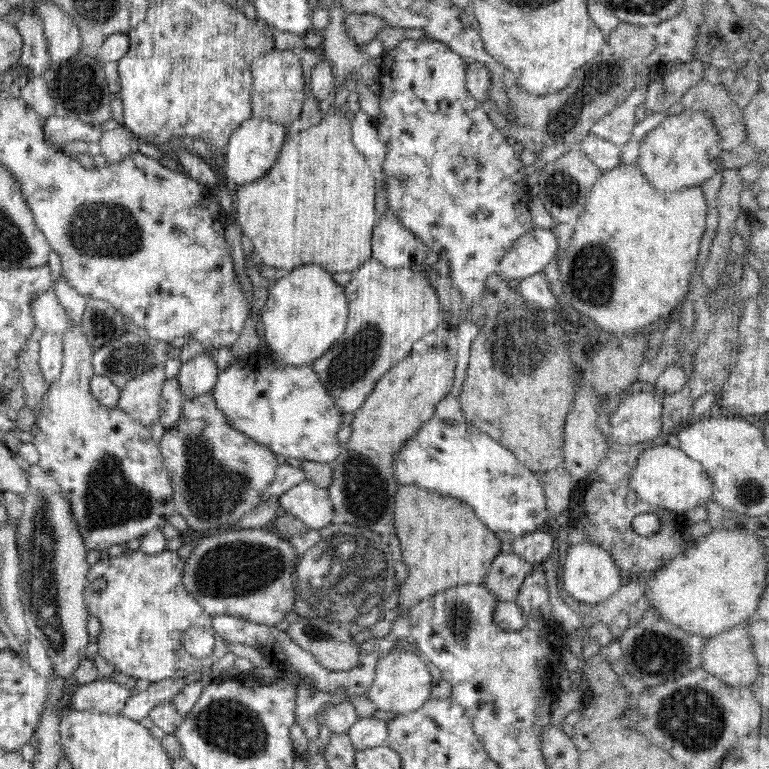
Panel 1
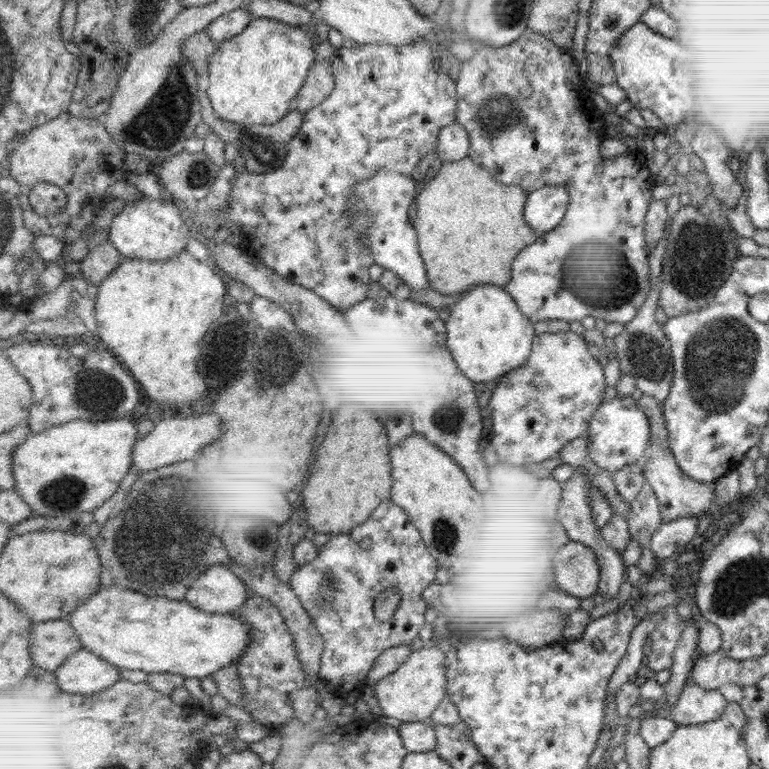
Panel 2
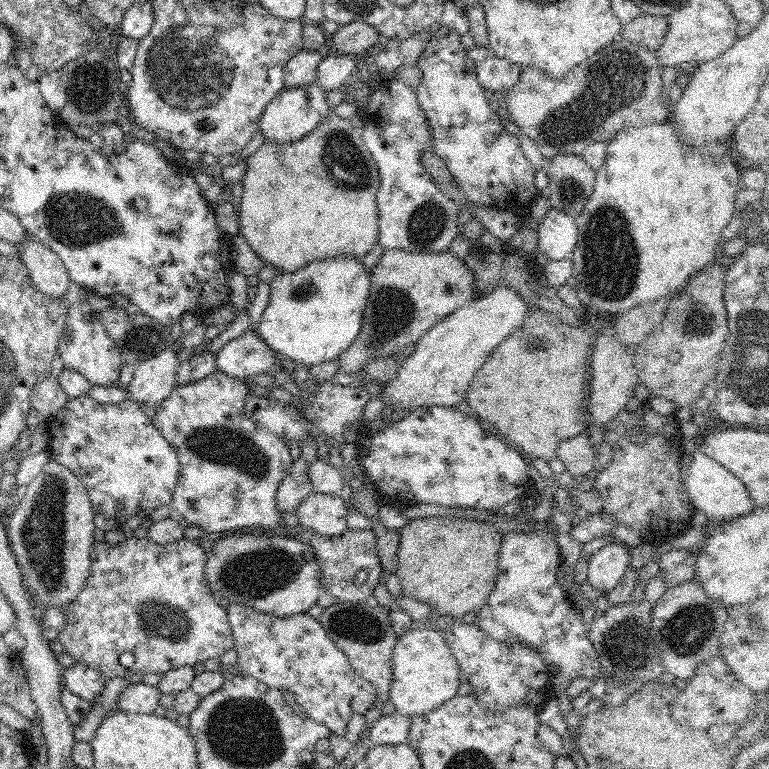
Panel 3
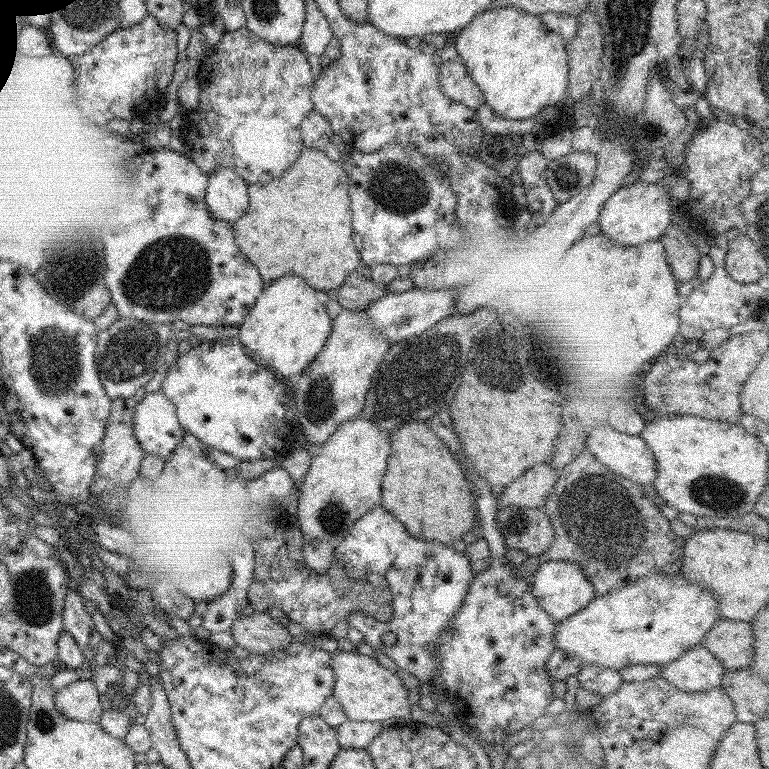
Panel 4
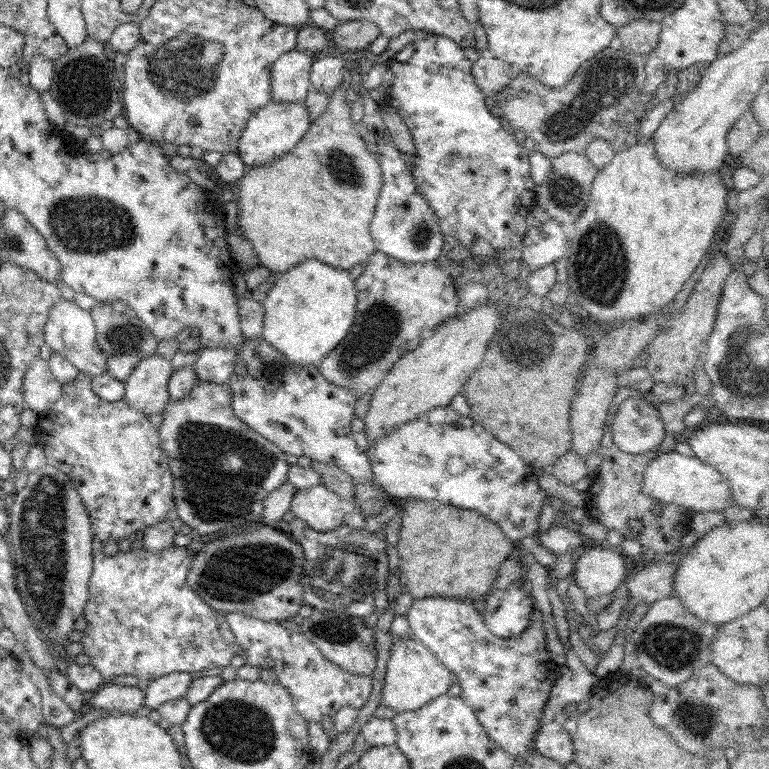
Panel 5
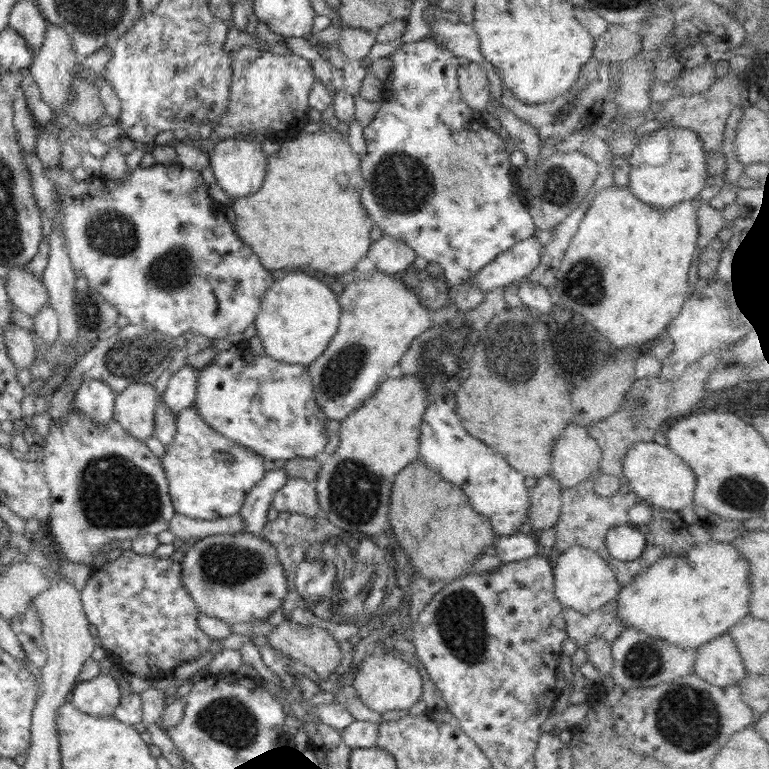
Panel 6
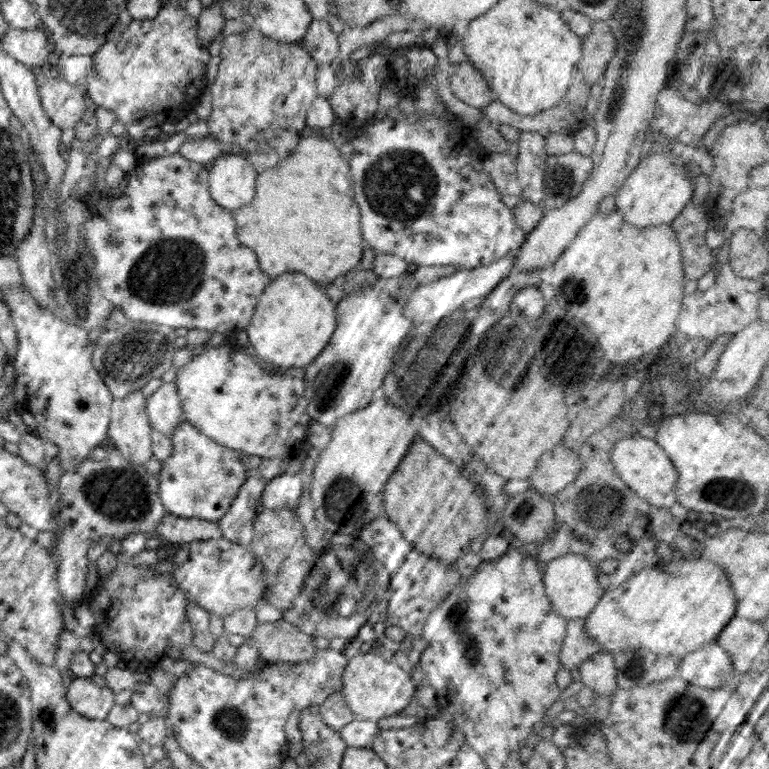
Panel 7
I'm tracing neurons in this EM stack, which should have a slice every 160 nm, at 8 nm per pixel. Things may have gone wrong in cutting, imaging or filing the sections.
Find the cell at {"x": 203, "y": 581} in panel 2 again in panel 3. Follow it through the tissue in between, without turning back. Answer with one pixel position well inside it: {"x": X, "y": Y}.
{"x": 608, "y": 566}

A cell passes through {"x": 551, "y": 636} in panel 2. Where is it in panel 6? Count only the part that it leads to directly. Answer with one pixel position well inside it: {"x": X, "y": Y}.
{"x": 317, "y": 647}

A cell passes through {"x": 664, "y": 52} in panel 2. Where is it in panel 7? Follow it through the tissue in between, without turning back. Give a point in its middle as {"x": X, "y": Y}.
{"x": 151, "y": 75}

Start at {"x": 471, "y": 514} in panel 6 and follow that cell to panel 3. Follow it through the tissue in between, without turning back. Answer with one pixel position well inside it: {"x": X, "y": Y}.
{"x": 451, "y": 564}

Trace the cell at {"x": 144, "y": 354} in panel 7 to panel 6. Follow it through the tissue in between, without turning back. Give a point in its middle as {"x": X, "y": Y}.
{"x": 137, "y": 355}

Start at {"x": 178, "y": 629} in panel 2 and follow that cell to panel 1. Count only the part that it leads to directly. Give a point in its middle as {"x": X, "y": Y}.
{"x": 717, "y": 584}

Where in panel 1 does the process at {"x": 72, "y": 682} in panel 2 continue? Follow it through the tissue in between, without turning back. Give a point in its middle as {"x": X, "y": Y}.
{"x": 730, "y": 656}

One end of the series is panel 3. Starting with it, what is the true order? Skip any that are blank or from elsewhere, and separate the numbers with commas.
3, 5, 1, 6, 7, 4, 2

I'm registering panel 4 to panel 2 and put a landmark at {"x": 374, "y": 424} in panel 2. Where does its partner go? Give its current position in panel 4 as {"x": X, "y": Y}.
{"x": 394, "y": 424}

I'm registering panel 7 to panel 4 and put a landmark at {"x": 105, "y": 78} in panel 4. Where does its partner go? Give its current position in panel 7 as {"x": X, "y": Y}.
{"x": 105, "y": 78}

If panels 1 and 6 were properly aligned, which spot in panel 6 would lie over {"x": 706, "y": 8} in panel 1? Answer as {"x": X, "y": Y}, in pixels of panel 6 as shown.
{"x": 706, "y": 8}

